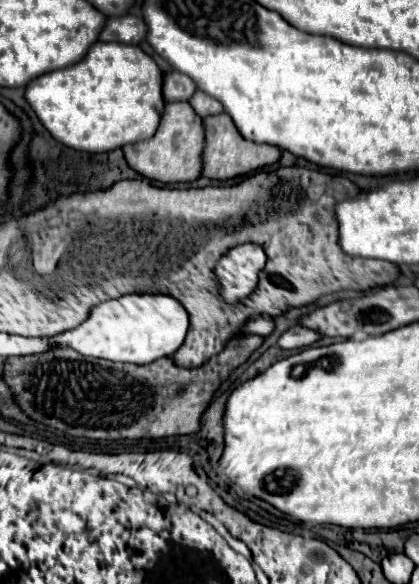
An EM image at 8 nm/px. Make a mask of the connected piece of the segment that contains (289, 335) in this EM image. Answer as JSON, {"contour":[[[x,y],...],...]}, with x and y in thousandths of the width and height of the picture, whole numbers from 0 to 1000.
{"contour":[[[702,557],[702,560],[692,560],[687,567],[673,570],[673,577],[663,580],[663,594],[673,594],[673,598],[716,598],[716,594],[745,591],[759,580],[764,577],[749,567],[721,563],[716,557]]]}

